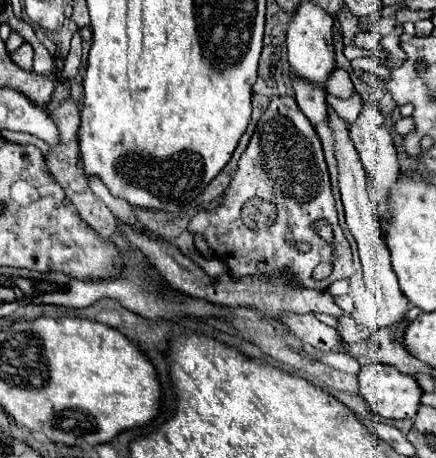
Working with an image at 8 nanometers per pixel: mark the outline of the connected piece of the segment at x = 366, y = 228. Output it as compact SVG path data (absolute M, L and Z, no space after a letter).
M329 110L329 128L333 128L333 134L335 134L335 154L339 160L339 190L341 190L341 200L345 206L347 226L349 226L353 238L357 242L357 248L359 248L359 258L361 258L363 272L365 272L365 284L375 298L375 326L377 328L395 326L399 320L403 320L407 306L409 306L409 300L399 290L397 276L391 268L389 250L387 250L383 236L381 236L381 224L377 218L377 210L371 206L367 192L365 192L367 176L365 176L363 164L359 160L359 154L349 140L349 128L333 110Z

